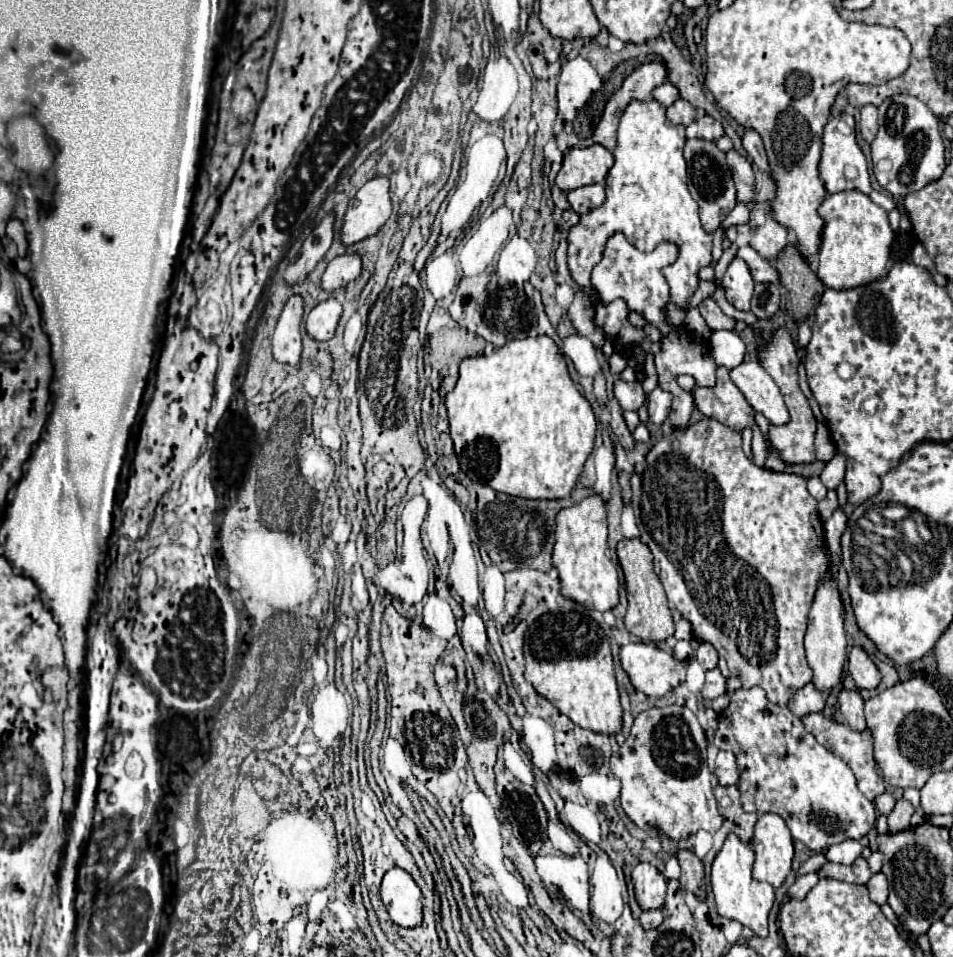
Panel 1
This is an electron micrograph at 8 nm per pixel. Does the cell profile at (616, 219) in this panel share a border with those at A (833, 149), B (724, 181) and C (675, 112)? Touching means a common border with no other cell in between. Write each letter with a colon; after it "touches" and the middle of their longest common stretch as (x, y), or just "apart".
A: apart
B: touches (690, 193)
C: touches (671, 122)

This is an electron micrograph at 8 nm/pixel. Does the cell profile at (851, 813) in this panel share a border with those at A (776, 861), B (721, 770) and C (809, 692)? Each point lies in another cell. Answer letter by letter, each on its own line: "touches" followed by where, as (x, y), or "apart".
A: touches (785, 823)
B: touches (735, 759)
C: touches (793, 713)

